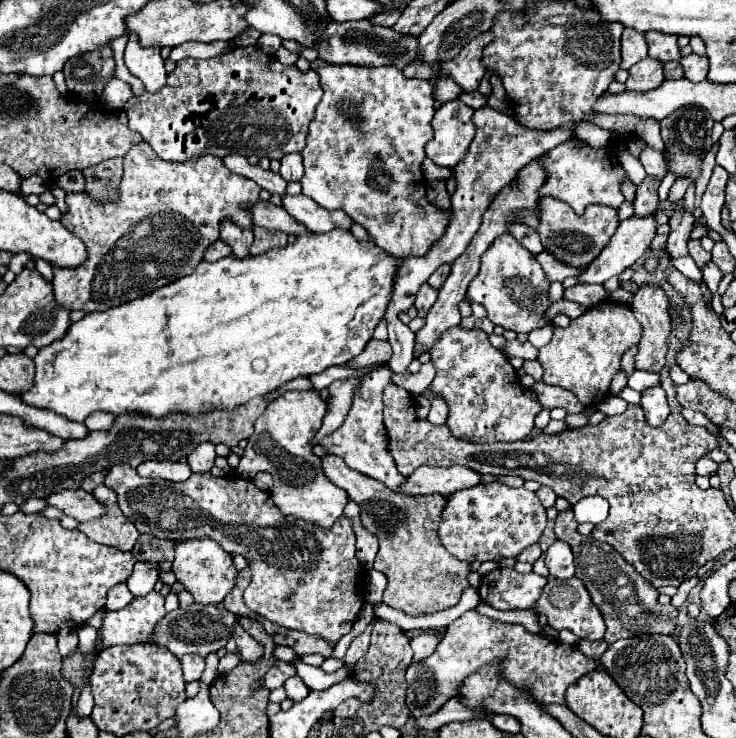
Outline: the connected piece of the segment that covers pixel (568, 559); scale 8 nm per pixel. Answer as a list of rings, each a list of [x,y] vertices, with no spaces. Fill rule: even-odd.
[[[555,541],[547,551],[545,551],[545,565],[549,569],[549,575],[555,579],[571,579],[575,575],[575,561],[571,547],[563,541]]]

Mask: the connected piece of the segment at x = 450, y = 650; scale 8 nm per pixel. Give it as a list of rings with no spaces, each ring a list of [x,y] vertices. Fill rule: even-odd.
[[[471,609],[447,627],[443,641],[427,659],[407,667],[405,703],[411,715],[419,719],[439,711],[447,699],[459,693],[463,681],[475,673],[477,667],[487,663],[499,663],[501,675],[509,679],[513,687],[531,693],[539,703],[563,703],[565,689],[597,667],[595,661],[585,657],[575,645],[549,641],[541,633],[529,633],[523,625],[499,623]]]

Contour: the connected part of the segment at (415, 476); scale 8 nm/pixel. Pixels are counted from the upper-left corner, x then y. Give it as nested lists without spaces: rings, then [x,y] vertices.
[[[453,465],[453,467],[419,467],[409,477],[405,477],[399,493],[405,495],[433,495],[439,493],[443,497],[453,495],[455,491],[475,487],[481,475],[471,471],[469,467]]]

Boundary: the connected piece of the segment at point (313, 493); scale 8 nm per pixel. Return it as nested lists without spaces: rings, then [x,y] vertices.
[[[317,389],[289,391],[283,397],[277,397],[255,421],[255,431],[247,439],[245,455],[235,471],[243,479],[253,479],[257,471],[271,473],[275,481],[271,497],[283,515],[311,521],[317,527],[329,529],[335,519],[343,515],[349,495],[323,475],[321,461],[309,447],[309,439],[319,431],[325,413],[327,401],[323,401]]]

